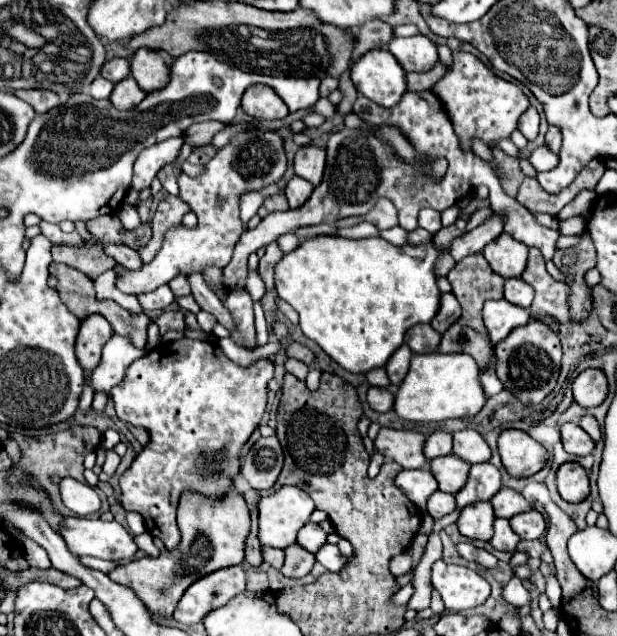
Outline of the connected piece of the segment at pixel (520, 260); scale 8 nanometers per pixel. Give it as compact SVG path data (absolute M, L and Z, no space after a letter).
M502 233L500 239L484 247L482 255L498 275L510 279L510 277L520 277L522 271L526 269L528 247L516 241L514 237L508 237L508 233Z

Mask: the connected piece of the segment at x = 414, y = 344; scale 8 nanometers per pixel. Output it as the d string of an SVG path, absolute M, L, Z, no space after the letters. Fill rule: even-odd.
M414 325L406 333L406 345L412 353L434 353L440 345L442 335L436 333L430 325Z

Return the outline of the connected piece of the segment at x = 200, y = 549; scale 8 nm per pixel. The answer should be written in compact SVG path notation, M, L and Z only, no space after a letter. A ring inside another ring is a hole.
M230 491L224 499L210 501L200 493L184 493L178 505L178 529L182 533L176 549L164 549L160 557L142 557L126 565L118 565L108 577L130 587L152 615L170 619L184 591L200 577L244 561L244 543L250 533L250 515L240 493Z

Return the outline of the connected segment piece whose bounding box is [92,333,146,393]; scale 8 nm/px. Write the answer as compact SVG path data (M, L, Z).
M114 333L102 349L100 365L92 373L94 391L108 393L114 385L124 379L128 365L132 365L132 361L140 359L142 355L146 355L146 349L136 349L128 335Z

